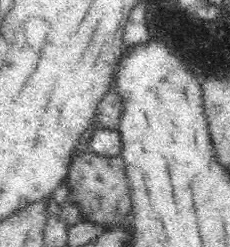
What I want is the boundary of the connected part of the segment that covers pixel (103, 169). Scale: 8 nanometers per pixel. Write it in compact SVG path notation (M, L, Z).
M82 153L74 157L67 177L67 200L78 206L83 219L107 227L122 224L131 210L131 193L124 161L118 156L104 157L95 153Z

